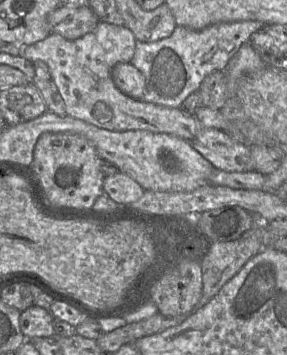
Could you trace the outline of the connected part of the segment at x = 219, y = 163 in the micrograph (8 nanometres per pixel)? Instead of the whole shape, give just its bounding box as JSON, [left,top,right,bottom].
[21,21,253,172]

